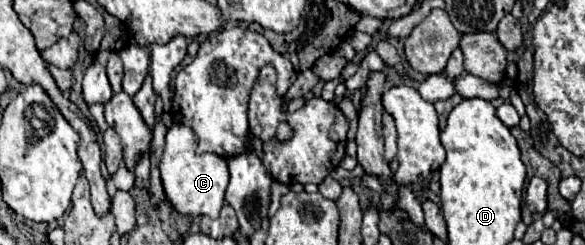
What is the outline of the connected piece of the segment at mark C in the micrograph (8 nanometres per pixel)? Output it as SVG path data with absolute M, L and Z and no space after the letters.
M175 124L167 132L167 144L163 150L163 158L159 164L161 170L161 182L167 200L173 204L173 208L179 214L185 216L209 216L217 218L219 210L223 206L225 188L229 184L229 170L227 162L217 154L195 154L195 132L189 126Z

